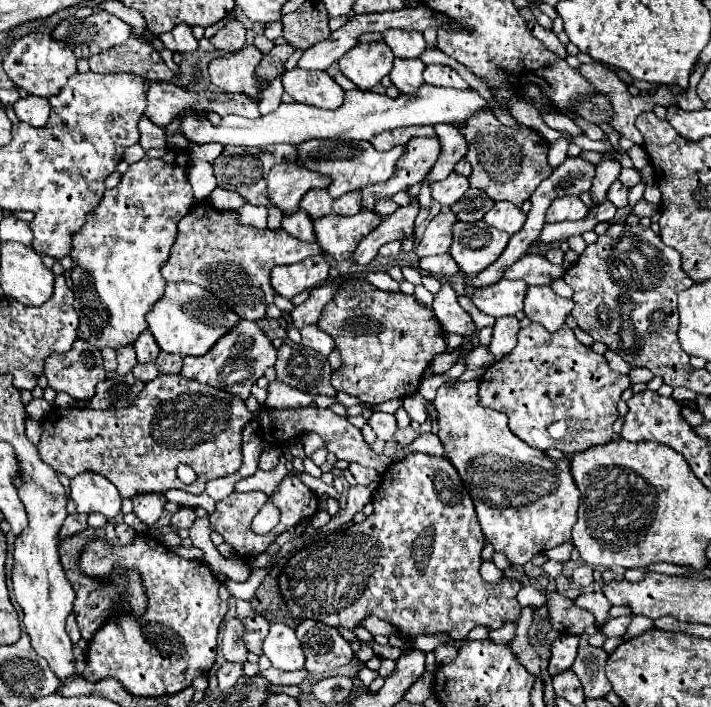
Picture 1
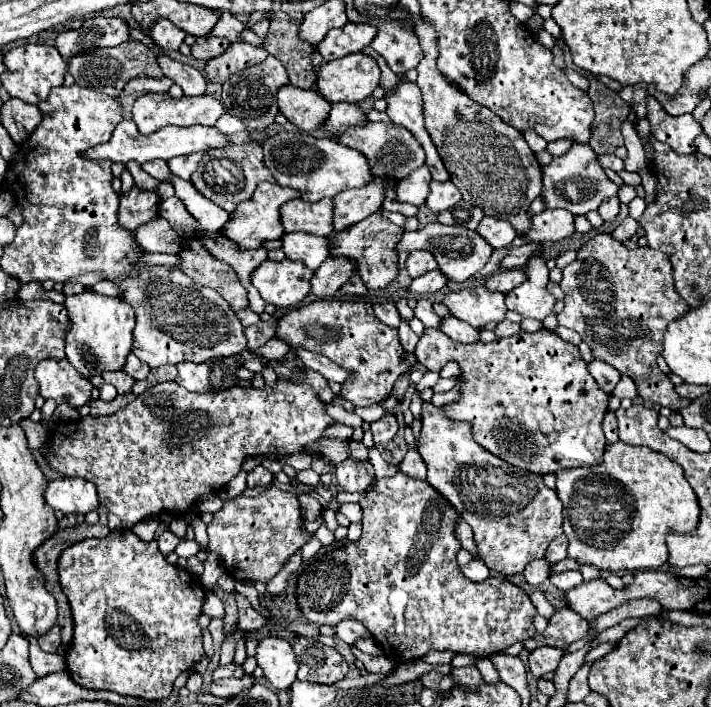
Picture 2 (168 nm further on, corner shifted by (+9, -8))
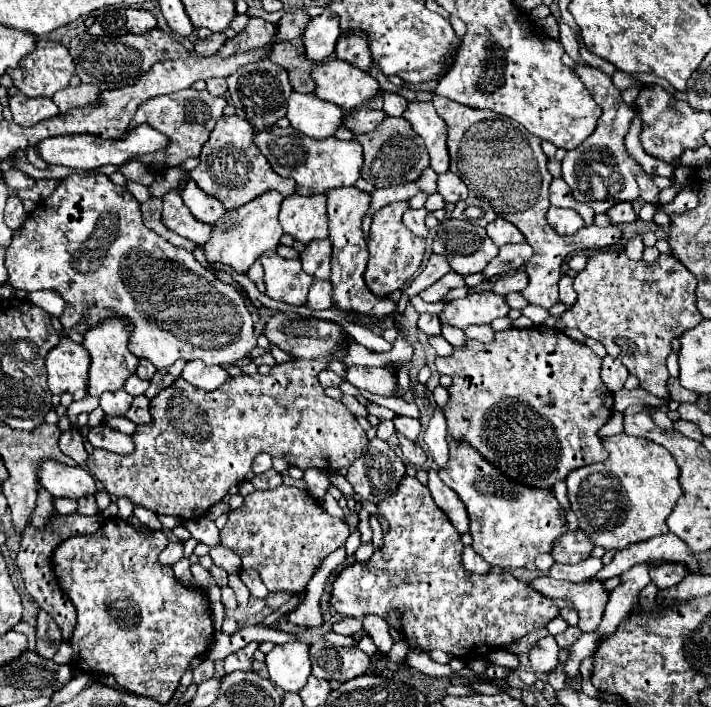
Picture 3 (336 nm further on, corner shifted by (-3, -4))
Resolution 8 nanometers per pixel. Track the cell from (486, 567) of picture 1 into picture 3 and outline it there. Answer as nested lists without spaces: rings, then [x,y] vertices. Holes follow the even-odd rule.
[[[466,547],[464,549],[464,555],[462,555],[462,563],[468,571],[472,573],[490,573],[492,571],[492,565],[486,563],[472,547]]]

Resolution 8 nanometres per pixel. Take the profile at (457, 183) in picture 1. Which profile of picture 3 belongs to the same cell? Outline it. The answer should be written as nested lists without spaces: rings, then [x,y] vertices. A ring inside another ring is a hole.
[[[444,173],[438,177],[438,193],[444,197],[448,203],[458,203],[460,199],[468,197],[468,187],[462,183],[462,179],[454,173]]]

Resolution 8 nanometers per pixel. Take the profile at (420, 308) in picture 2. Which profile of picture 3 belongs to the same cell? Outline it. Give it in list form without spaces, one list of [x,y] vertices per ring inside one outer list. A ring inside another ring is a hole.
[[[442,325],[442,335],[450,345],[464,345],[464,341],[466,341],[464,331],[458,327],[452,327],[452,325]]]

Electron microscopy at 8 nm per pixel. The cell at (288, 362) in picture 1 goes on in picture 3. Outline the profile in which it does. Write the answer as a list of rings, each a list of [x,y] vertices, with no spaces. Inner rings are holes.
[[[322,369],[320,375],[318,375],[318,379],[320,379],[320,385],[322,385],[322,387],[338,387],[343,381],[340,375],[336,375],[336,373],[330,371],[330,369]]]

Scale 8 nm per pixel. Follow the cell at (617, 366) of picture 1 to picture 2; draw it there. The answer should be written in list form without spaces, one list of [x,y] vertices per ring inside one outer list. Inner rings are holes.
[[[594,359],[592,363],[588,363],[588,371],[590,371],[590,375],[594,377],[594,381],[598,383],[598,387],[604,393],[612,393],[614,387],[616,387],[616,383],[620,381],[620,373],[616,369],[612,369],[608,363],[598,361],[598,359]]]

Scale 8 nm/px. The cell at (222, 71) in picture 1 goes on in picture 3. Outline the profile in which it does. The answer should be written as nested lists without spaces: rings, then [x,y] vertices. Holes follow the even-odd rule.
[[[252,17],[248,27],[244,31],[240,31],[236,37],[228,39],[218,55],[222,59],[230,57],[230,55],[240,55],[244,51],[256,51],[256,49],[264,49],[272,43],[272,37],[274,37],[274,25],[264,21],[264,19],[258,19],[258,17]]]

